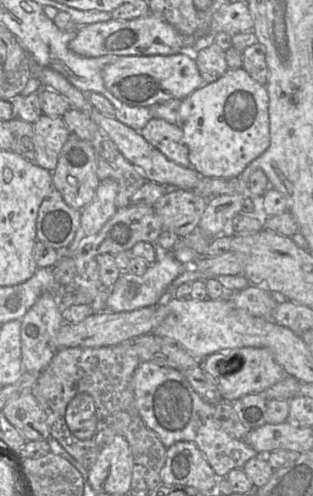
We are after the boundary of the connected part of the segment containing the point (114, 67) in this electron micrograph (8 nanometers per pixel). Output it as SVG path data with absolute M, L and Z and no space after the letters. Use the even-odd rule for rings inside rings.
M184 53L174 55L120 56L117 61L107 65L102 76L105 87L120 101L130 106L150 107L170 99L183 100L204 85L196 64L195 56Z

